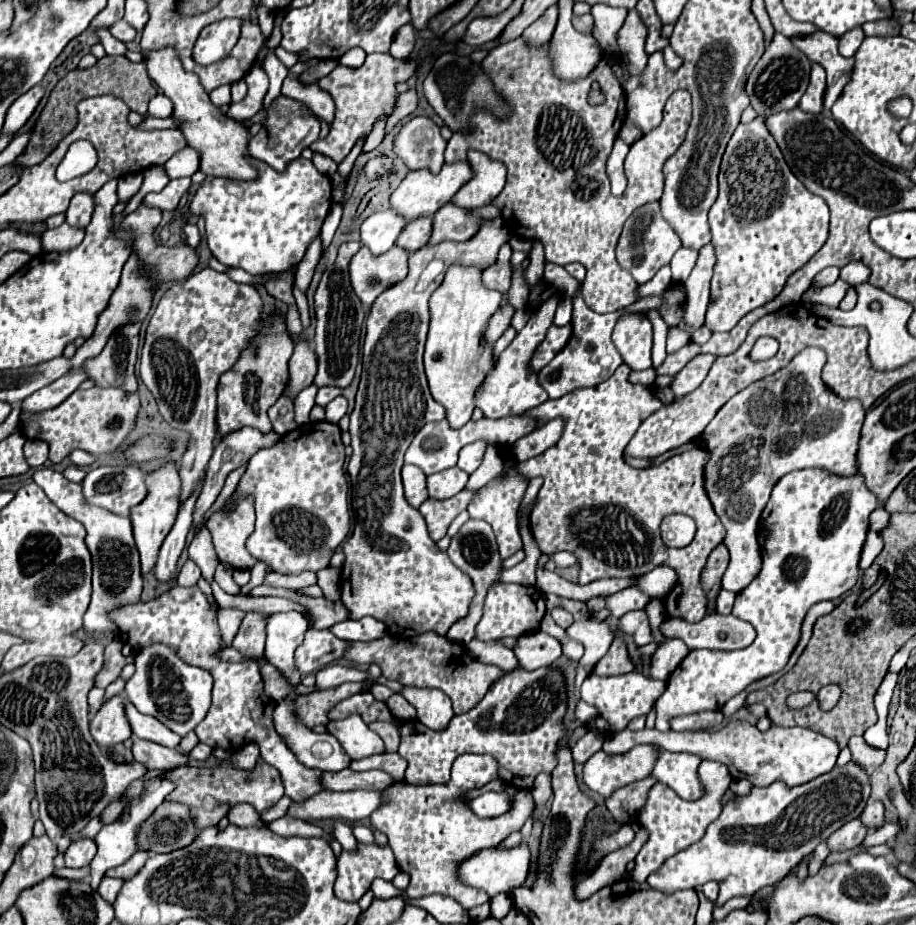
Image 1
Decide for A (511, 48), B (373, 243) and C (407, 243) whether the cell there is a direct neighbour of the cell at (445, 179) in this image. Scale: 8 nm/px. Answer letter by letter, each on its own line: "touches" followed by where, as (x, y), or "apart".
A: touches (455, 162)
B: touches (398, 214)
C: touches (419, 217)

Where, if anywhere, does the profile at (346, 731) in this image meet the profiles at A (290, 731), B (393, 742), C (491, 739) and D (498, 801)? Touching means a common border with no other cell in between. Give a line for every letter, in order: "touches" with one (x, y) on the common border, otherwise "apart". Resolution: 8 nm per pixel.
A: touches (340, 745)
B: touches (377, 734)
C: touches (349, 715)
D: apart

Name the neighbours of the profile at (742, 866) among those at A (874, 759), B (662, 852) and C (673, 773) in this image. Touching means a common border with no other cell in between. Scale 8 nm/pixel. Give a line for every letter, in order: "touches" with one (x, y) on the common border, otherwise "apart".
A: touches (860, 767)
B: touches (688, 847)
C: apart

